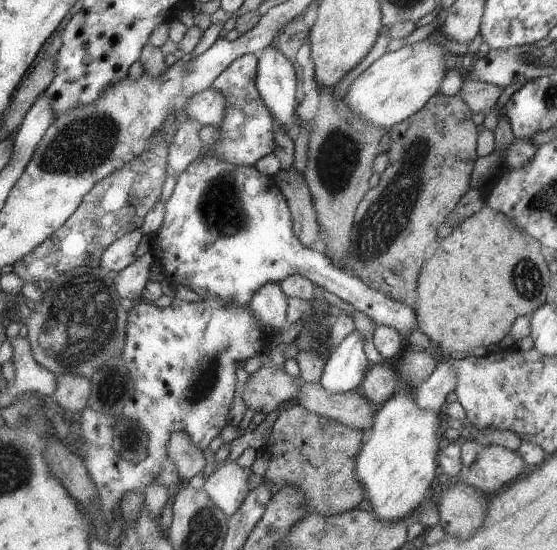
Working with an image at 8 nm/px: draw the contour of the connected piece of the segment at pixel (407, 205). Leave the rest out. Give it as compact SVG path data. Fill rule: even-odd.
M435 93L421 109L387 129L391 147L387 147L386 151L388 162L380 173L377 185L370 187L355 208L347 261L341 268L359 279L365 287L378 291L391 301L405 305L407 293L415 291L415 277L425 261L423 251L435 242L437 225L453 210L459 197L465 193L467 183L470 183L473 161L477 159L477 127L473 125L472 114L470 107L458 95Z

